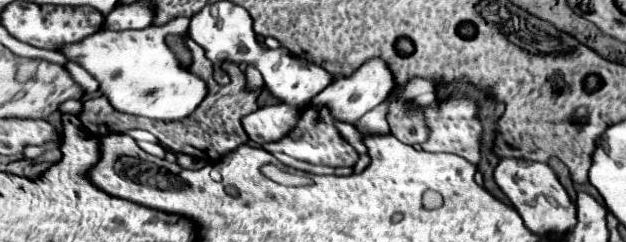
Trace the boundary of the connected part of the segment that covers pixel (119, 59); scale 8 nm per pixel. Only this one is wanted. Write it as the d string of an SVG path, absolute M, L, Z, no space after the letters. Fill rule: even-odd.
M148 26L142 30L98 30L90 38L64 46L68 60L82 64L100 84L100 92L118 112L146 116L152 120L182 120L206 98L202 78L182 68L176 56L166 48L164 34L168 26Z

